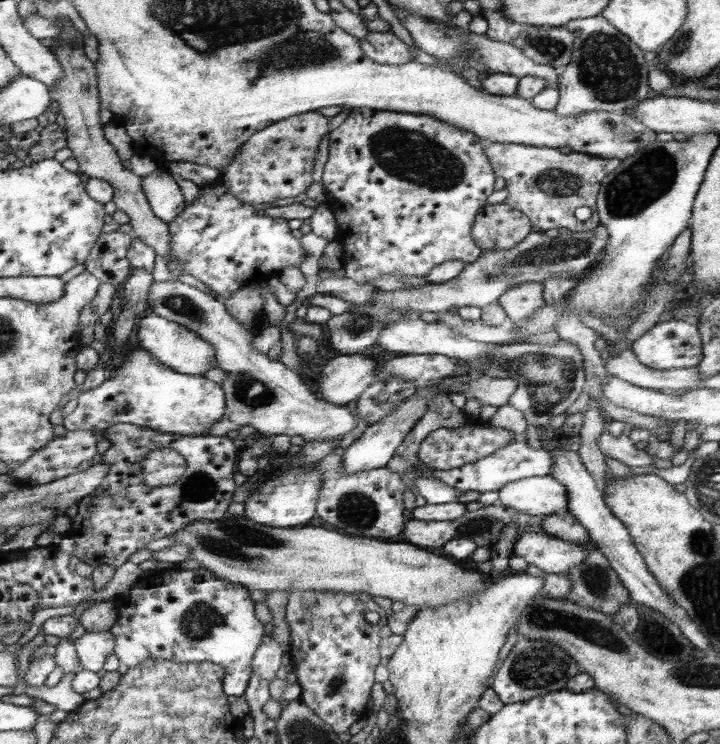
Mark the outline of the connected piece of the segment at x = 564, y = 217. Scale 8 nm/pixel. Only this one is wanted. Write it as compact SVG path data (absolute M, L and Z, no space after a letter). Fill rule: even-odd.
M484 143L483 147L484 153L491 161L492 168L495 169L496 176L506 180L505 186L508 188L509 196L504 204L526 214L531 219L531 223L541 228L543 232L550 230L550 228L567 228L568 231L572 232L595 230L600 225L598 196L602 182L623 162L619 158L603 159L582 152L568 151L564 153L558 148L536 148L524 144ZM580 207L592 209L592 218L588 218L586 222L578 220L574 213L576 208Z

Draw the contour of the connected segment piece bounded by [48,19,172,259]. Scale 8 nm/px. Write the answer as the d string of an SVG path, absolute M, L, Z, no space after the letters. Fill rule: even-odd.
M56 19L59 25L63 28L63 31L58 36L53 38L55 44L50 47L56 55L56 60L60 62L60 68L62 68L62 77L54 83L52 88L52 97L55 98L60 108L60 114L64 119L64 130L66 134L66 148L69 148L73 152L73 157L76 158L79 164L79 170L87 174L88 176L105 180L114 188L114 204L116 208L124 214L128 214L129 222L127 229L130 230L133 236L142 239L148 246L151 246L156 254L164 256L167 259L171 257L171 240L172 236L169 229L169 223L167 221L160 220L160 217L156 217L154 210L151 209L150 202L147 200L146 193L143 191L143 185L141 177L136 175L130 170L126 170L122 166L122 160L118 158L116 150L112 148L112 144L104 138L104 132L102 132L102 122L100 122L100 108L103 104L100 104L100 98L98 98L99 88L96 88L96 84L99 82L98 75L94 72L94 64L84 56L84 33L78 31L74 25L70 22L70 19Z

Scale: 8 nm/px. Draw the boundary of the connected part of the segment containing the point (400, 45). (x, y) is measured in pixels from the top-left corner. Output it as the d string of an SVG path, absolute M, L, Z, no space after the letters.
M391 30L372 31L360 42L366 55L378 64L404 65L412 61L408 45L398 39Z

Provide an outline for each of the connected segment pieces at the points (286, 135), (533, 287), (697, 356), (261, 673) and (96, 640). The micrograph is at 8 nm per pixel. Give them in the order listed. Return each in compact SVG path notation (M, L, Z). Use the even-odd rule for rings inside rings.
M308 112L304 115L293 115L286 120L272 124L264 130L256 132L235 154L235 159L220 172L220 178L226 183L227 189L234 193L245 204L258 205L259 203L273 203L288 196L297 197L312 184L312 170L316 162L316 148L322 136L328 134L328 118Z
M541 282L520 283L504 292L498 303L505 310L509 324L519 327L542 310L546 304L543 292Z
M665 318L640 335L638 340L630 345L630 350L636 354L642 364L656 370L692 368L698 366L703 360L702 334L699 332L699 327L692 322Z
M273 633L265 634L263 636L263 644L259 650L255 652L255 674L256 676L272 682L276 679L276 672L282 664L282 656L285 652L282 651L282 644L280 639Z
M111 631L86 632L74 641L74 646L79 664L86 670L98 672L115 650L115 635Z

